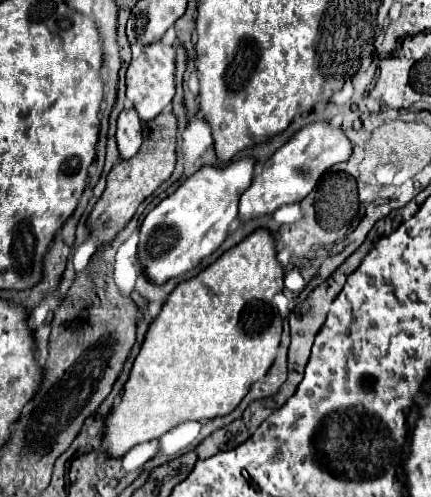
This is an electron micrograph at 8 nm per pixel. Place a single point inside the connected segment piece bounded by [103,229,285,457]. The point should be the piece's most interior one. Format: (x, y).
(218, 332)

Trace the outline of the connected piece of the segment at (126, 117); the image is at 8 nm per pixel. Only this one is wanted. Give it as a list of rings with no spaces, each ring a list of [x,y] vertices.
[[[133,107],[123,109],[117,119],[117,147],[121,153],[121,159],[129,159],[137,153],[141,147],[141,129],[143,123]]]

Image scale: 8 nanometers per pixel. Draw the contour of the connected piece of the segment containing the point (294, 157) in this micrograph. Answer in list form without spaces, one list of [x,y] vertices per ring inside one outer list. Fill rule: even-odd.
[[[313,121],[311,125],[297,131],[281,149],[275,151],[271,159],[265,161],[261,175],[257,175],[251,187],[241,195],[239,217],[247,221],[265,213],[273,213],[281,205],[301,201],[317,187],[317,181],[327,169],[347,161],[351,153],[353,153],[353,143],[341,131],[341,127],[335,127],[329,121]]]

